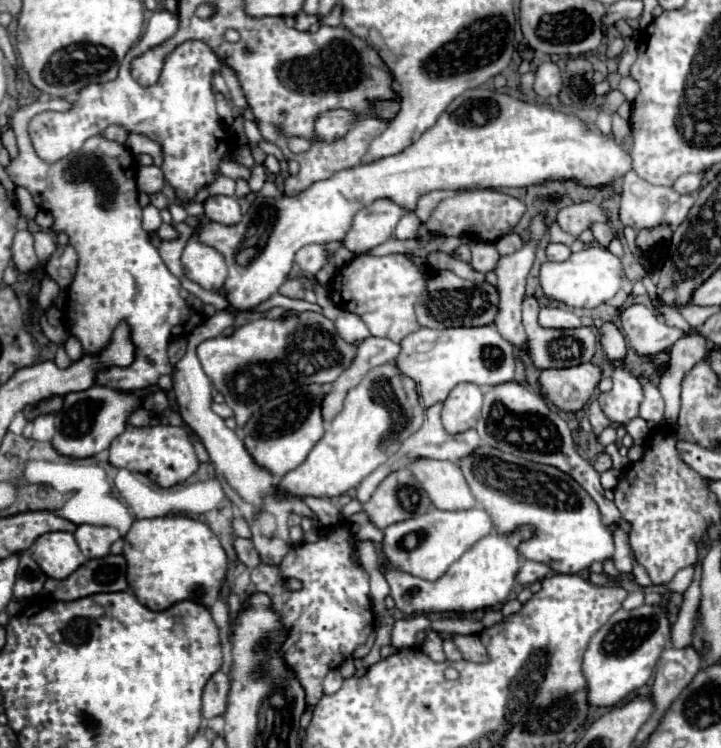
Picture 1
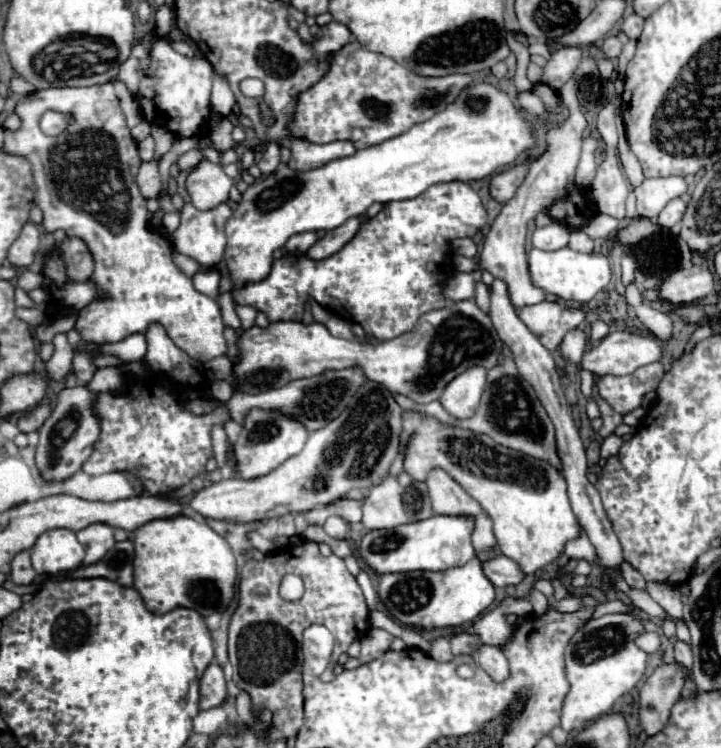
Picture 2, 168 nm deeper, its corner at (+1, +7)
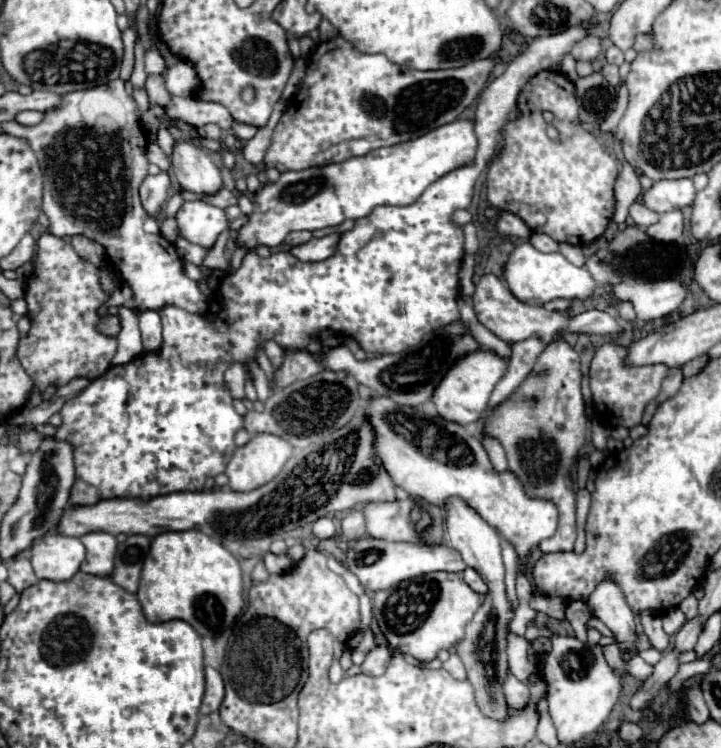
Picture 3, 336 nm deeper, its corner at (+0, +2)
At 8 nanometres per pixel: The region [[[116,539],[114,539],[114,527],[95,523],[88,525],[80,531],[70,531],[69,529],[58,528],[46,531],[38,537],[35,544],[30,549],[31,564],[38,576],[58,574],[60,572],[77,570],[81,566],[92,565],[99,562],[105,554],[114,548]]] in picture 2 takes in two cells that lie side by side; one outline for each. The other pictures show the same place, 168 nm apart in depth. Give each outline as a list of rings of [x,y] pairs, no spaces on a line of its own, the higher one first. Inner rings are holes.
[[[103,523],[88,525],[85,529],[77,531],[76,536],[86,551],[82,566],[92,565],[92,563],[101,561],[105,554],[114,548],[116,543],[114,527]]]
[[[58,528],[38,537],[30,549],[31,564],[38,576],[77,570],[86,555],[76,531]]]

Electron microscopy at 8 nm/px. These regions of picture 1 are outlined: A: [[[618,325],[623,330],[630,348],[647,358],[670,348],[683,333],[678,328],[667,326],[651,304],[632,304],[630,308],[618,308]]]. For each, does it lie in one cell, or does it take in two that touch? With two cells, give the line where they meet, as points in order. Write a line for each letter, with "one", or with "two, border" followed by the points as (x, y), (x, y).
A: one

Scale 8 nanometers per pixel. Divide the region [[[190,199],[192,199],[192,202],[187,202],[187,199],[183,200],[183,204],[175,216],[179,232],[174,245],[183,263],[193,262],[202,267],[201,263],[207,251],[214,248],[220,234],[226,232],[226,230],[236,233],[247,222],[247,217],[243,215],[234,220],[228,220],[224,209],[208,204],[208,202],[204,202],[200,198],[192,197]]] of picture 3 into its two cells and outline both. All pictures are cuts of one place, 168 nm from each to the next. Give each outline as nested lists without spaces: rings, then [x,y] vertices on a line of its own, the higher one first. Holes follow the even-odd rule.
[[[192,197],[190,199],[192,199],[192,202],[187,202],[187,199],[183,200],[183,204],[176,214],[175,219],[180,235],[192,243],[192,245],[197,245],[197,247],[201,247],[201,249],[210,251],[211,248],[214,248],[214,244],[216,244],[216,240],[218,240],[220,234],[226,232],[226,230],[236,233],[236,231],[247,222],[245,215],[234,220],[228,220],[224,209],[222,210],[222,208],[208,204],[208,202],[204,202],[204,200],[200,198]]]
[[[180,231],[178,232],[178,237],[174,245],[183,263],[193,262],[197,264],[197,266],[202,267],[201,263],[207,254],[206,249],[201,249],[201,247],[197,247],[197,245],[192,245],[192,243],[188,242],[180,235]]]

